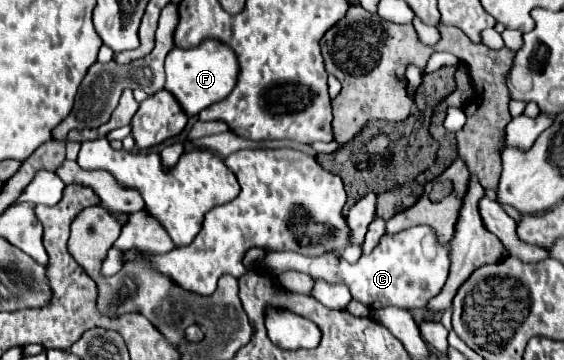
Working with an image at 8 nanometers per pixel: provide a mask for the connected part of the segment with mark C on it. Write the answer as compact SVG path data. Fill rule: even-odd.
M419 225L395 235L385 235L371 255L363 255L353 265L347 263L341 255L325 253L319 257L307 257L291 251L267 253L261 265L265 265L265 269L273 275L295 269L329 283L345 283L353 299L367 305L369 309L381 309L389 305L415 309L425 307L429 299L439 295L439 291L443 289L449 275L449 247L439 243L435 231L429 225Z

